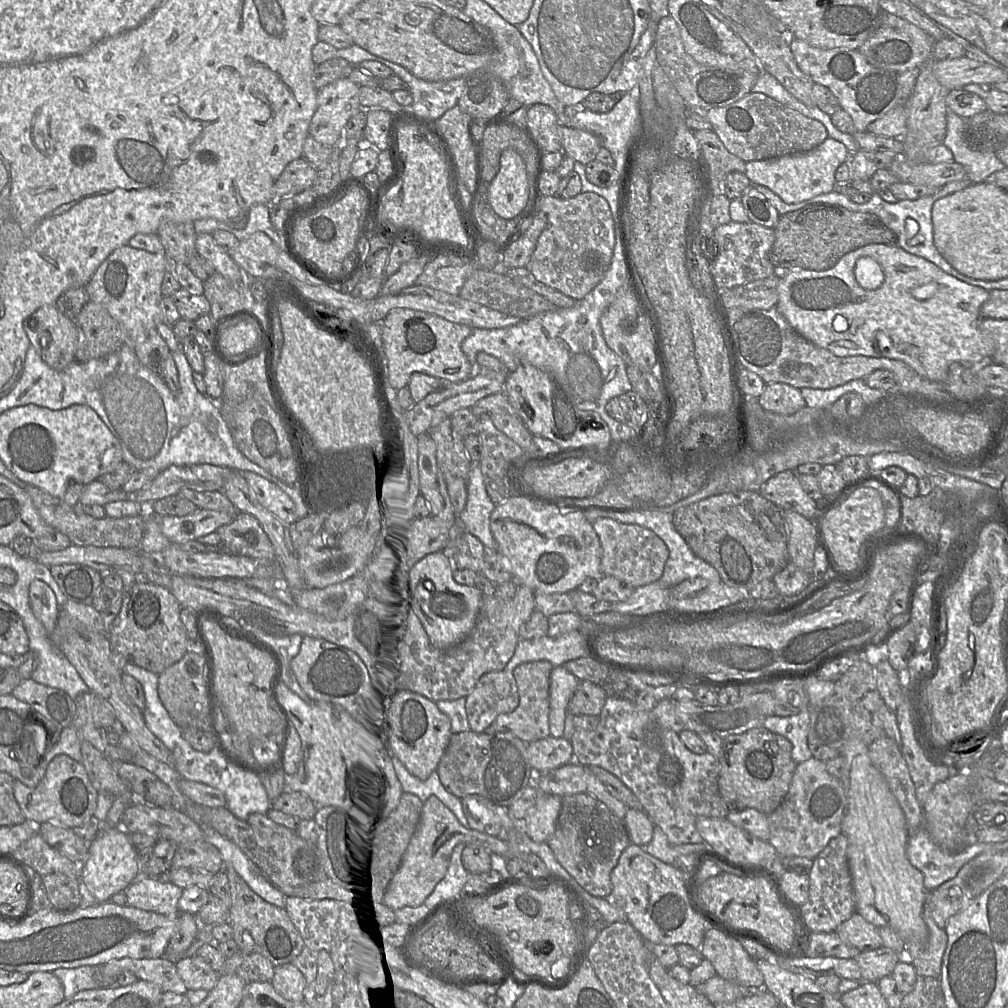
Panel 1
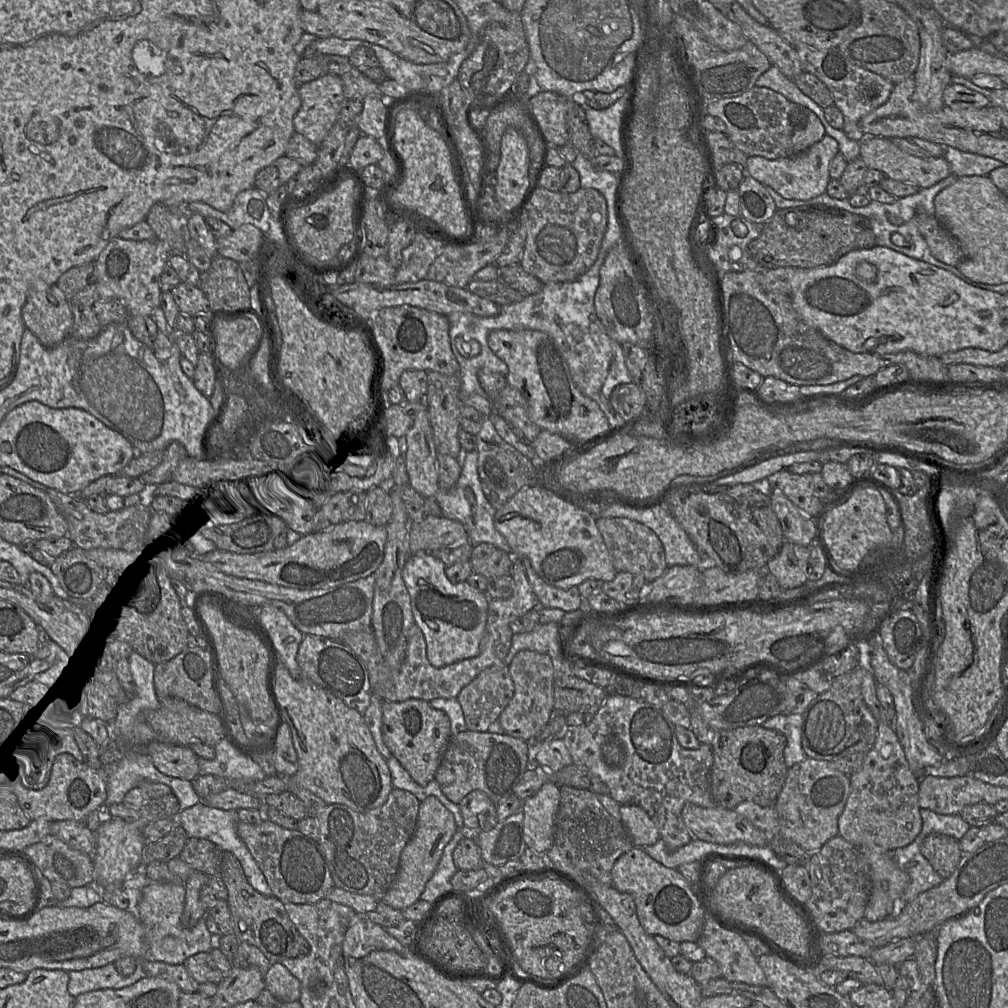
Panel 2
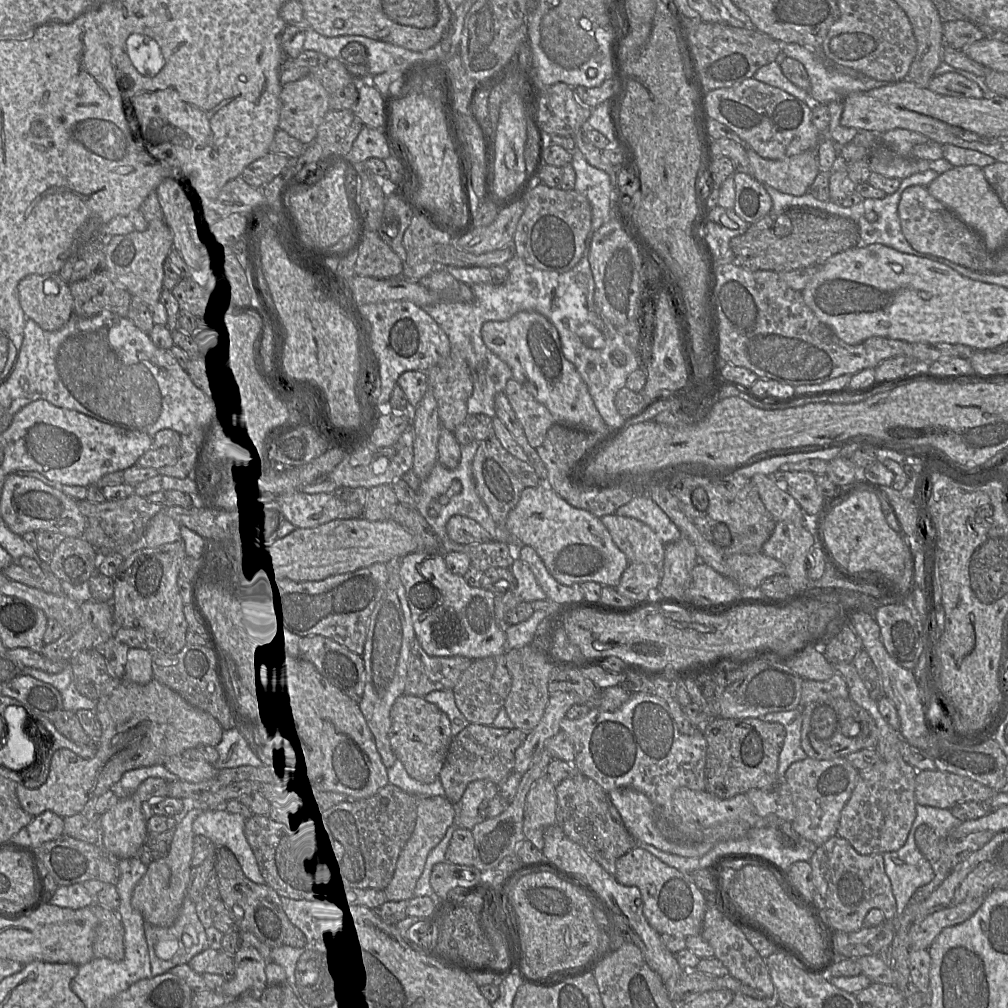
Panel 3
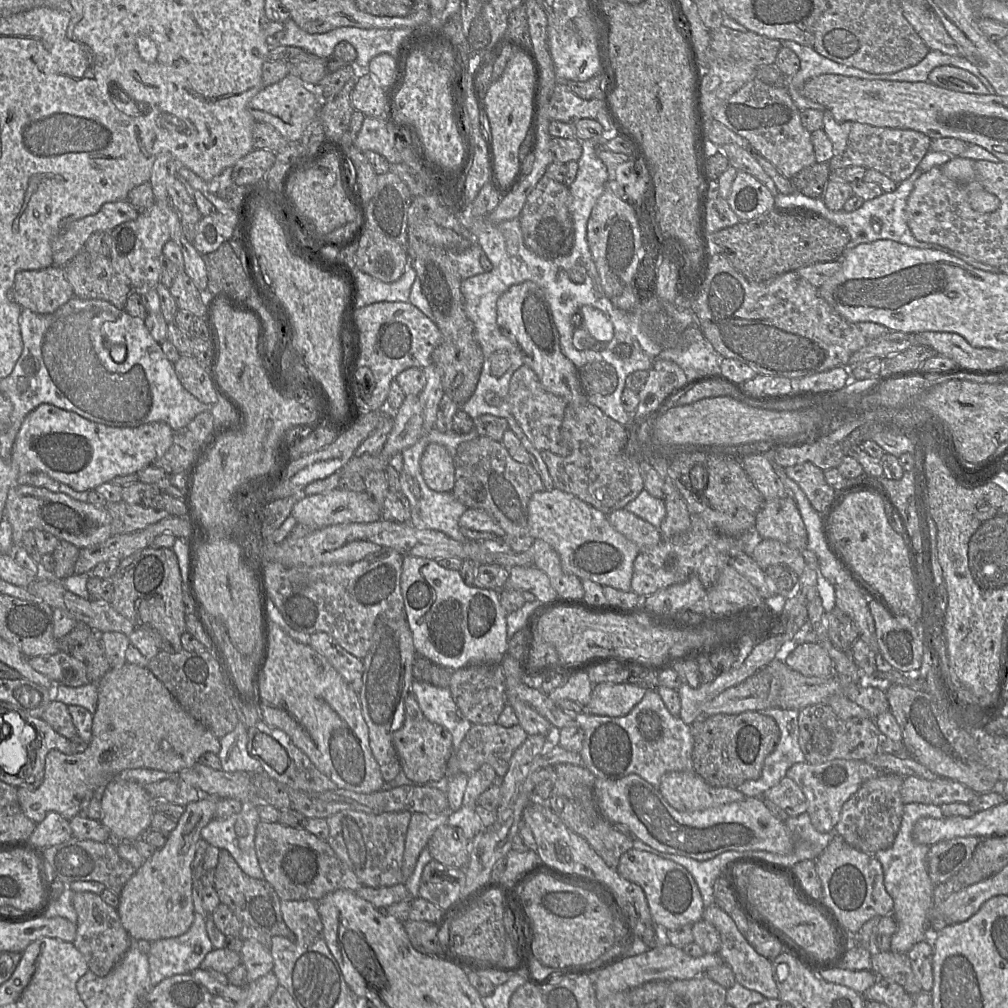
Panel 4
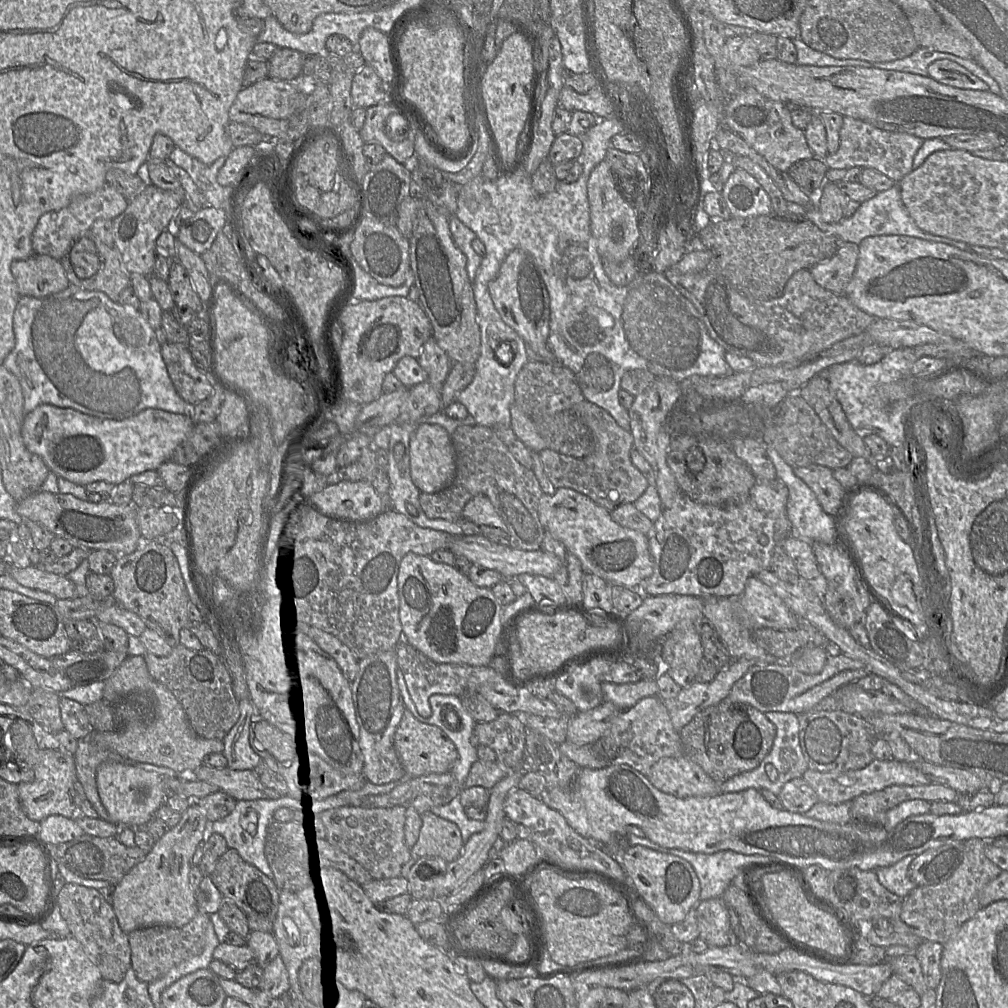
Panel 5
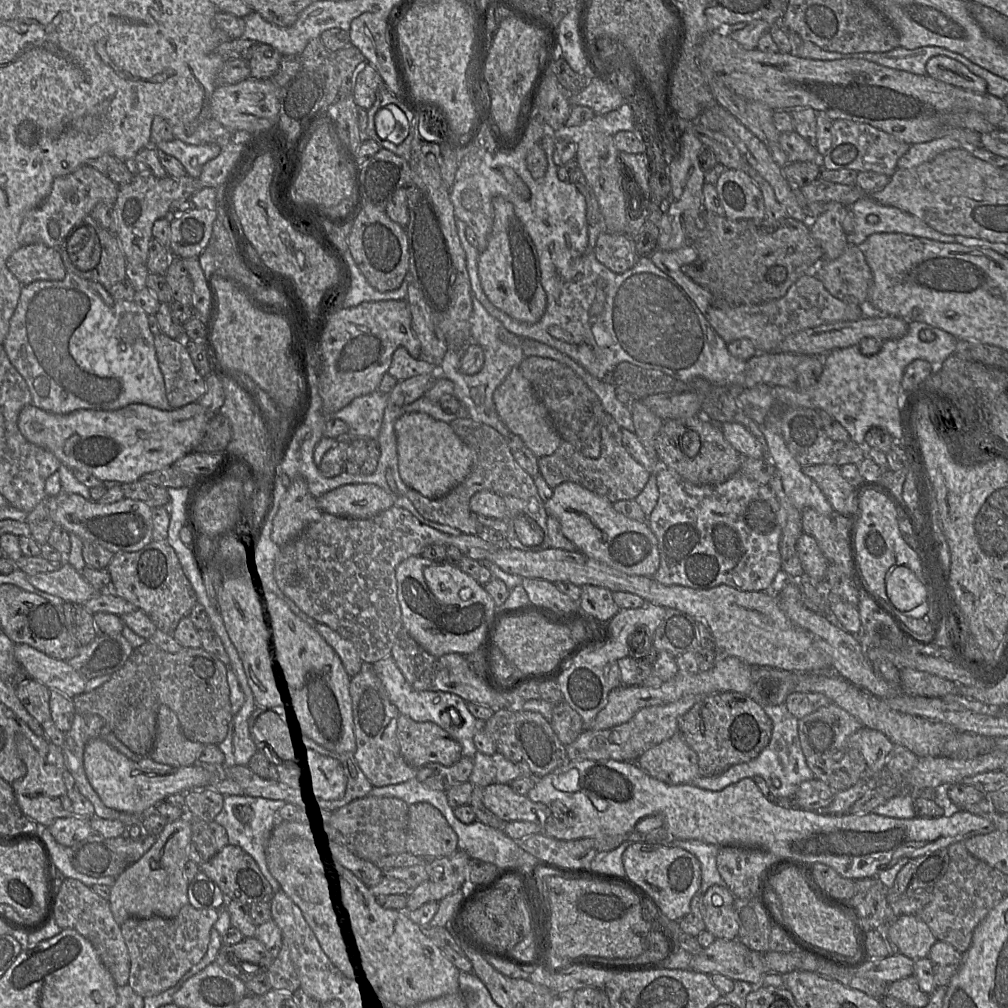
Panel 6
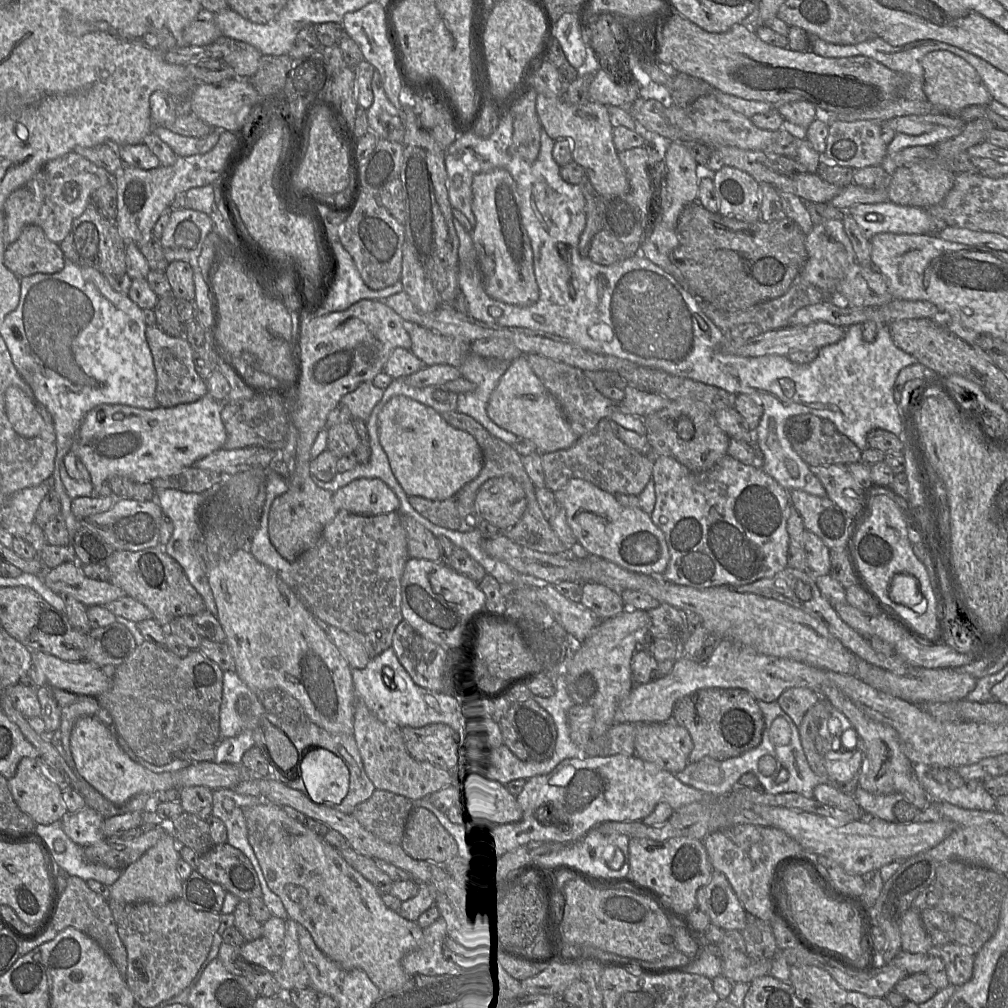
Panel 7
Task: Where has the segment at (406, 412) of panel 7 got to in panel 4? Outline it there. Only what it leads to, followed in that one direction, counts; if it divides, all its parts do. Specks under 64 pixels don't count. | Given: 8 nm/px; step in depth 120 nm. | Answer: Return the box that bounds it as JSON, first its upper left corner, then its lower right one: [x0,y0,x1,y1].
[420,443,455,492]

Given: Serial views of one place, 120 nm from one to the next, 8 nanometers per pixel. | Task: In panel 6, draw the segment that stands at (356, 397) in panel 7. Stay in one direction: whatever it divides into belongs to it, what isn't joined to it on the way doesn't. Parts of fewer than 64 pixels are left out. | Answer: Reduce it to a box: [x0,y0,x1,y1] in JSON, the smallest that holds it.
[332,390,388,439]

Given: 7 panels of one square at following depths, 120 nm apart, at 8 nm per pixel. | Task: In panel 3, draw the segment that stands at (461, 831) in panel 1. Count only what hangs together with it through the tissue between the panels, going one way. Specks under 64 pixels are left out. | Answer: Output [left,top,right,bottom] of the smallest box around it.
[384,796,455,901]

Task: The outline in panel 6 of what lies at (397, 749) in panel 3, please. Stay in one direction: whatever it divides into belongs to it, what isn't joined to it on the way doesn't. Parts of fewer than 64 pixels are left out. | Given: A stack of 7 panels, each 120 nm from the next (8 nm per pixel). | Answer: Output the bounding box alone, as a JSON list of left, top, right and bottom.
[397,715,463,768]

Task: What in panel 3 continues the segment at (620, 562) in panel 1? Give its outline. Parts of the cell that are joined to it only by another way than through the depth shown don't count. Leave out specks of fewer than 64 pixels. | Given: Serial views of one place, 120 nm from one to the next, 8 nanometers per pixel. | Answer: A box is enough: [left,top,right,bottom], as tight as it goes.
[600,514,665,573]

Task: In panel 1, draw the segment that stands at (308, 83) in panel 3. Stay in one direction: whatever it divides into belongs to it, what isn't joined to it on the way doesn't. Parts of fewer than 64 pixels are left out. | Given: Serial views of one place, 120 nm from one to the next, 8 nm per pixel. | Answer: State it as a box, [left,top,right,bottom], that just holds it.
[309,78,362,146]

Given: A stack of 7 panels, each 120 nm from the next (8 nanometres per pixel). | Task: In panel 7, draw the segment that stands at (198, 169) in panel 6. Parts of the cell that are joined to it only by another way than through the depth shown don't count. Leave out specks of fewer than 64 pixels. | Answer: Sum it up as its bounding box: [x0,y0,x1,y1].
[152,126,220,157]

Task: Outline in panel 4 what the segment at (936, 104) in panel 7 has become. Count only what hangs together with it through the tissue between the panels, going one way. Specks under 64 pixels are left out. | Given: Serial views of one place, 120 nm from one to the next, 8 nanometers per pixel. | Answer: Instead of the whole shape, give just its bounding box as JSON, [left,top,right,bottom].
[928,66,989,94]

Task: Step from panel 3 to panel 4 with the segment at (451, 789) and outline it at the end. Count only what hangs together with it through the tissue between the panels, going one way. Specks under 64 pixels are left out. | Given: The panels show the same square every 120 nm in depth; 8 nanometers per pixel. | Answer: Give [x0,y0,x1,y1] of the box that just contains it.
[446,724,528,779]

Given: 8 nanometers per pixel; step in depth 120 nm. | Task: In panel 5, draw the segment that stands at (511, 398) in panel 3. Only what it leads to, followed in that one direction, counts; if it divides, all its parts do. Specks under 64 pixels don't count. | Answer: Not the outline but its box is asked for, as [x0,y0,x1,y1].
[514,361,597,458]

